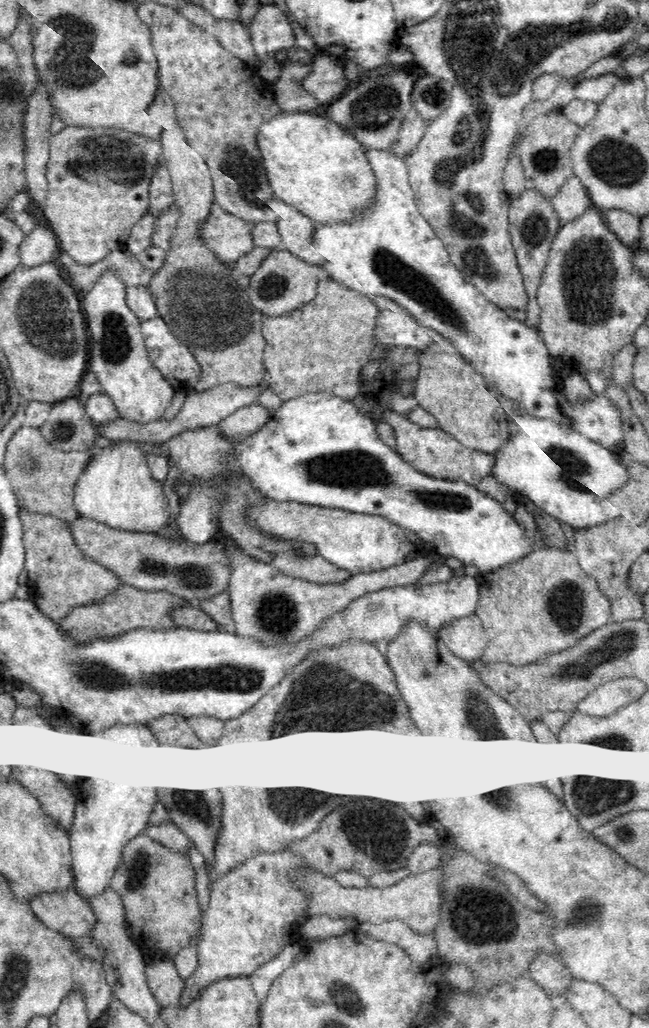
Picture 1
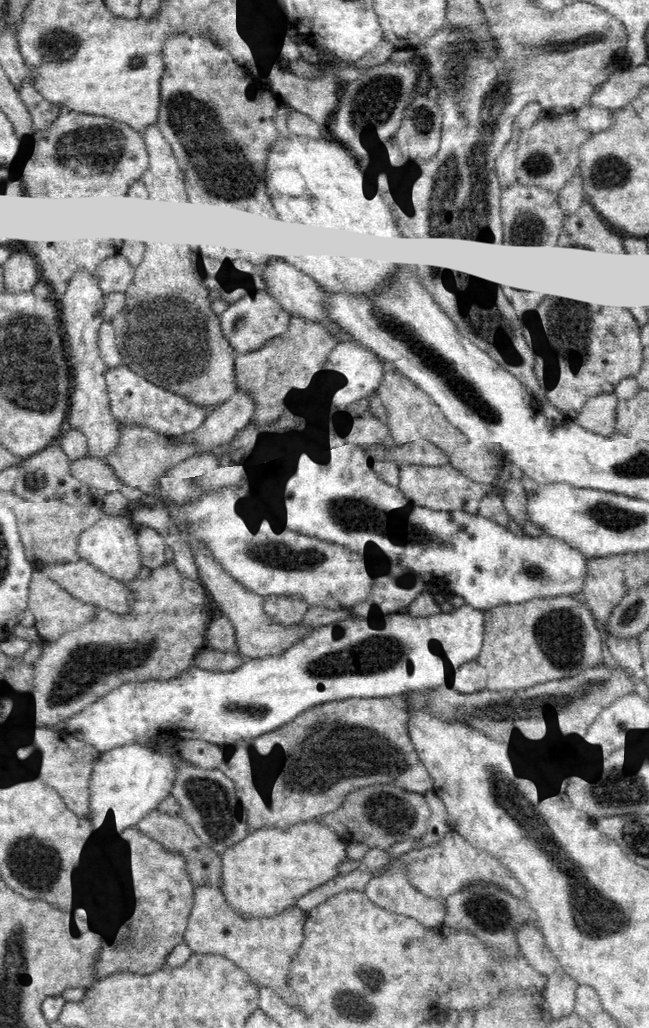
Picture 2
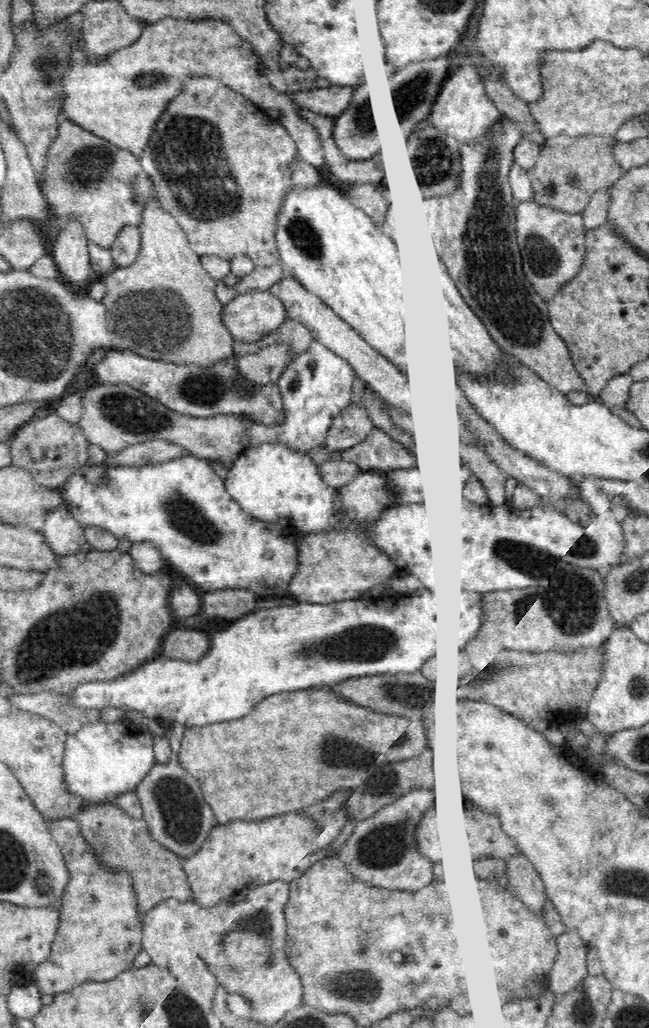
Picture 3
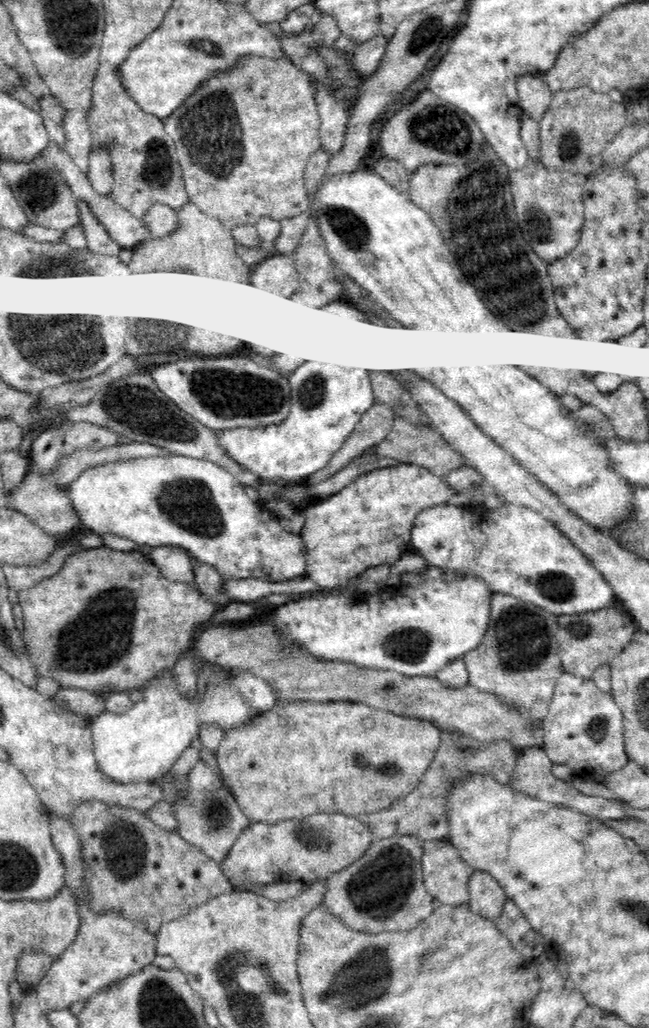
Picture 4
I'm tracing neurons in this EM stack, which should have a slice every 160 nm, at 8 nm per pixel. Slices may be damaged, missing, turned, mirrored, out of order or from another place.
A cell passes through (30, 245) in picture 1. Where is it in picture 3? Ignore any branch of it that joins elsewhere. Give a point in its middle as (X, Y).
(23, 243)

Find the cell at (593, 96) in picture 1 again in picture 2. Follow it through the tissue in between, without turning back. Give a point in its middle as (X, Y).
(626, 86)

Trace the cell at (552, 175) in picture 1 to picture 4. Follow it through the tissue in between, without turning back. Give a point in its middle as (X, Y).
(574, 132)

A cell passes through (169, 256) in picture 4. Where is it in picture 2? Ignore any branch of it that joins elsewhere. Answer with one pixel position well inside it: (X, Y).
(168, 317)

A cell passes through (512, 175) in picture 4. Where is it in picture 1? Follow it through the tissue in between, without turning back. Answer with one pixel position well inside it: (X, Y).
(533, 224)

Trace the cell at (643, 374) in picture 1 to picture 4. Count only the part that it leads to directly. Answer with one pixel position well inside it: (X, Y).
(473, 206)

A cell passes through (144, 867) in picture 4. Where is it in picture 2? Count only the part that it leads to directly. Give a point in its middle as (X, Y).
(170, 829)

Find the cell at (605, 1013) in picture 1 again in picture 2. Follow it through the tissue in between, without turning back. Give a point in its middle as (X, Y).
(587, 1006)

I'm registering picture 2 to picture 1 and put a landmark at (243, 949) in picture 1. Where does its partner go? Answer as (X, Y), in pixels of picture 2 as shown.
(250, 923)

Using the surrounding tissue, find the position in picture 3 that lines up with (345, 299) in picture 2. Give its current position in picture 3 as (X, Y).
(336, 300)

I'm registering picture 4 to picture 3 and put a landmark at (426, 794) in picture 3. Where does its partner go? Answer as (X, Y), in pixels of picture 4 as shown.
(423, 834)

